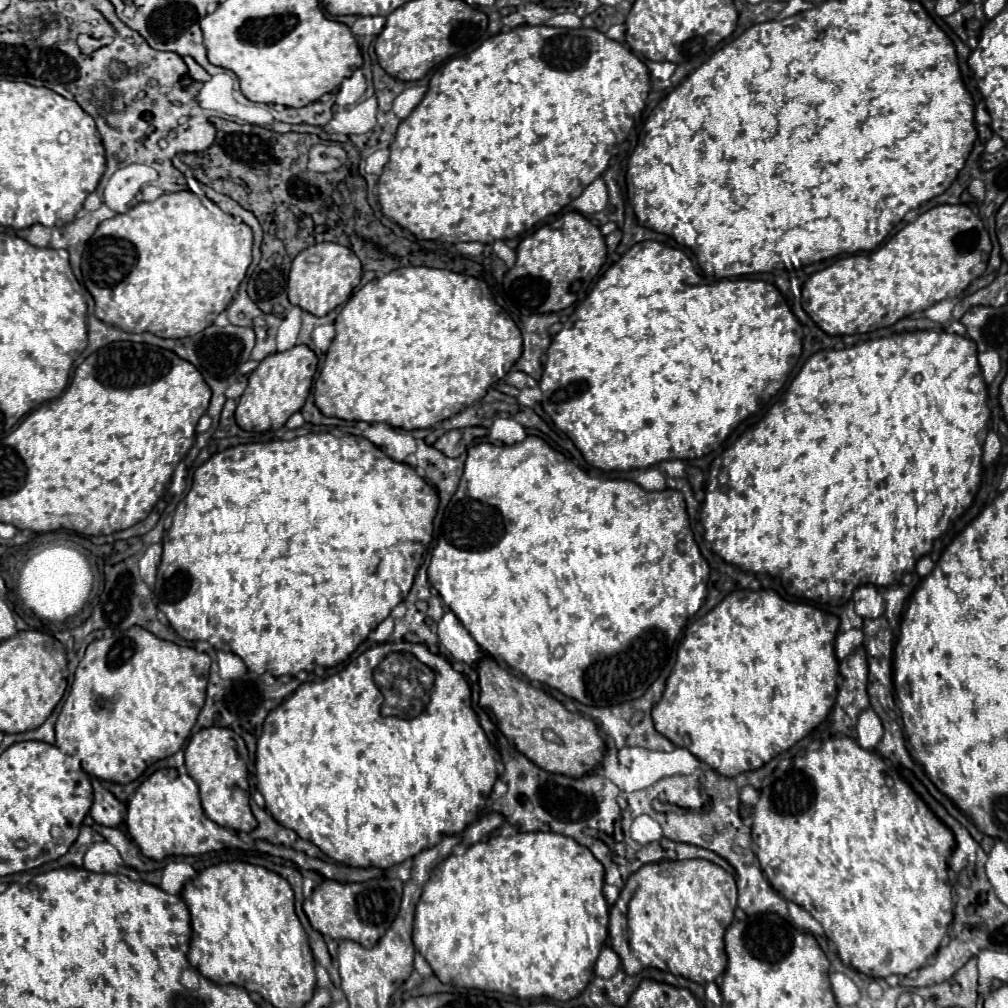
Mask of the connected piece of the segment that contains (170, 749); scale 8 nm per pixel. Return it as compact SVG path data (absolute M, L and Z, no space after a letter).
M132 627L118 637L92 641L76 669L72 689L58 715L56 747L78 757L84 773L96 779L118 785L136 781L150 765L178 753L190 737L206 699L210 663L212 661L206 653L162 641L142 627Z

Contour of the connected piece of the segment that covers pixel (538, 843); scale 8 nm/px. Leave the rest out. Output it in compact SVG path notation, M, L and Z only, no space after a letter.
M534 831L534 833L514 833L512 837L486 837L472 847L468 847L462 855L446 857L436 869L430 873L428 883L416 903L416 917L414 917L414 933L412 941L420 955L428 961L434 975L448 985L458 985L464 989L480 989L480 991L498 991L504 995L520 997L520 999L536 999L536 997L550 997L556 1001L568 1001L578 997L590 979L594 977L594 963L598 959L600 949L608 939L608 903L602 893L604 883L604 867L594 859L594 855L580 847L572 837L550 833L550 831Z

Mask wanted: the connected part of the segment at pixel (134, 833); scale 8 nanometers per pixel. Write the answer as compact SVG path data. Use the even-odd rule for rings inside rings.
M158 769L136 789L132 799L128 801L126 825L128 825L131 839L140 847L142 855L148 859L154 859L154 861L164 861L166 855L168 857L172 857L172 855L202 855L208 851L238 847L238 849L256 849L260 853L284 857L304 869L308 869L310 861L312 861L312 871L316 871L324 879L334 879L334 865L330 865L330 863L324 863L320 859L310 859L304 853L298 853L288 847L272 845L262 839L244 843L234 831L212 823L212 819L208 819L204 815L204 809L200 805L196 781L190 775L180 775L176 769Z

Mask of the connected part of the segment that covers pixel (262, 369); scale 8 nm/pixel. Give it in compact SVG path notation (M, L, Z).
M296 345L288 351L268 355L248 377L248 387L238 399L236 423L244 431L280 429L290 415L302 409L317 373L318 359L306 345Z

